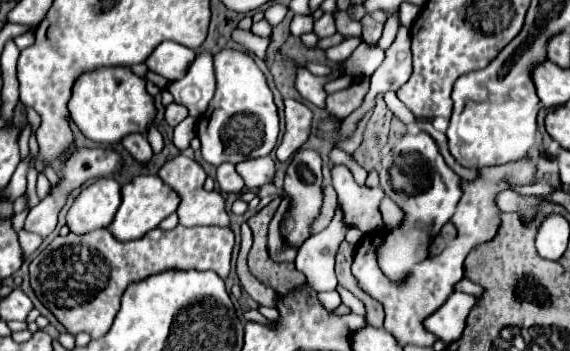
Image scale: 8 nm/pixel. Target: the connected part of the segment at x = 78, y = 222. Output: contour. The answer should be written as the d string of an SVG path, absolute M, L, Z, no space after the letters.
M100 178L86 186L72 208L68 210L66 222L70 232L84 234L98 228L106 228L120 206L120 186L112 178Z

